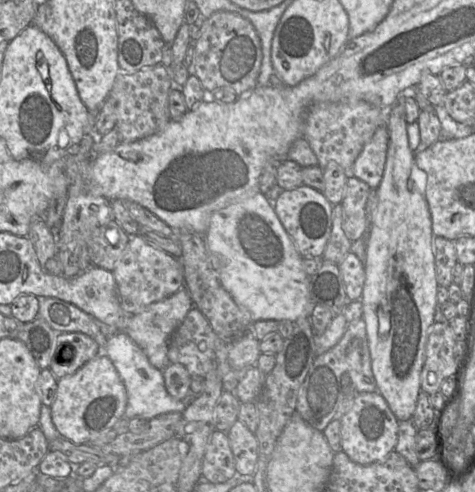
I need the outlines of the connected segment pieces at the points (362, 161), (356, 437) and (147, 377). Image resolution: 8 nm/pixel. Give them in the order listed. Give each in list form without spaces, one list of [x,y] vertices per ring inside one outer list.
[[[378,127],[356,158],[349,175],[364,181],[371,189],[377,189],[384,173],[388,142],[388,127]]]
[[[378,392],[359,393],[350,409],[340,419],[341,450],[360,465],[384,460],[396,446],[398,422]]]
[[[124,332],[109,336],[102,349],[115,366],[127,392],[125,416],[129,419],[141,417],[150,420],[160,414],[168,412],[183,412],[186,408],[185,400],[176,400],[169,395],[164,385],[163,371],[153,367],[143,350]]]

